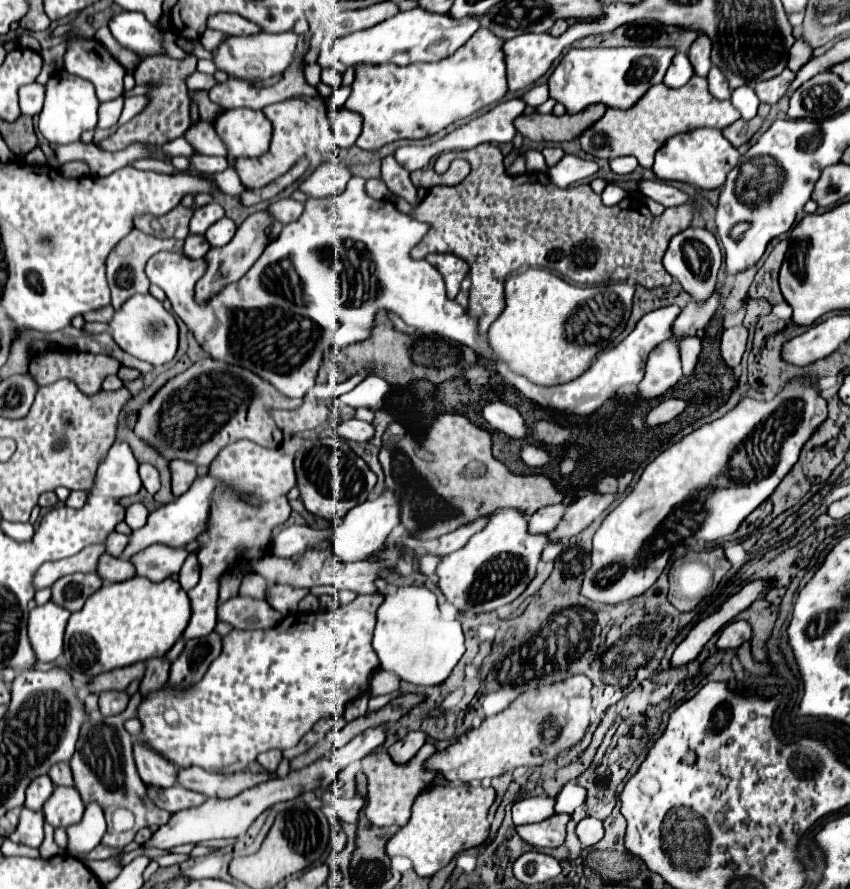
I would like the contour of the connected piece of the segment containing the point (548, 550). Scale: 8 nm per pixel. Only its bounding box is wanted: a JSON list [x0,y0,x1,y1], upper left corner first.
[541,542,563,562]

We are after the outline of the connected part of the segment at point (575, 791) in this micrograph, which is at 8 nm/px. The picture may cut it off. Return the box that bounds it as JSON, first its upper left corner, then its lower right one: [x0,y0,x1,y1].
[555,784,585,814]

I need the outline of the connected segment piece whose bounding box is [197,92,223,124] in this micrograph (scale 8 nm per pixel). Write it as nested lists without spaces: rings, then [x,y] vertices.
[[[197,92],[197,102],[199,102],[200,118],[208,123],[213,124],[213,120],[223,112],[223,108],[211,102],[205,92]]]

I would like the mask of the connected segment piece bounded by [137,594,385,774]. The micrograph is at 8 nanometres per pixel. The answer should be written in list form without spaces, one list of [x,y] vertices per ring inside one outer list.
[[[367,594],[331,612],[291,614],[269,630],[231,630],[231,634],[223,638],[225,648],[221,656],[209,666],[201,682],[189,688],[165,684],[143,698],[137,708],[137,718],[143,726],[141,742],[177,768],[199,766],[219,774],[245,772],[249,764],[257,760],[259,752],[297,746],[317,720],[343,714],[347,702],[369,690],[369,678],[379,668],[371,638],[377,624],[377,608],[383,600],[381,594]]]

